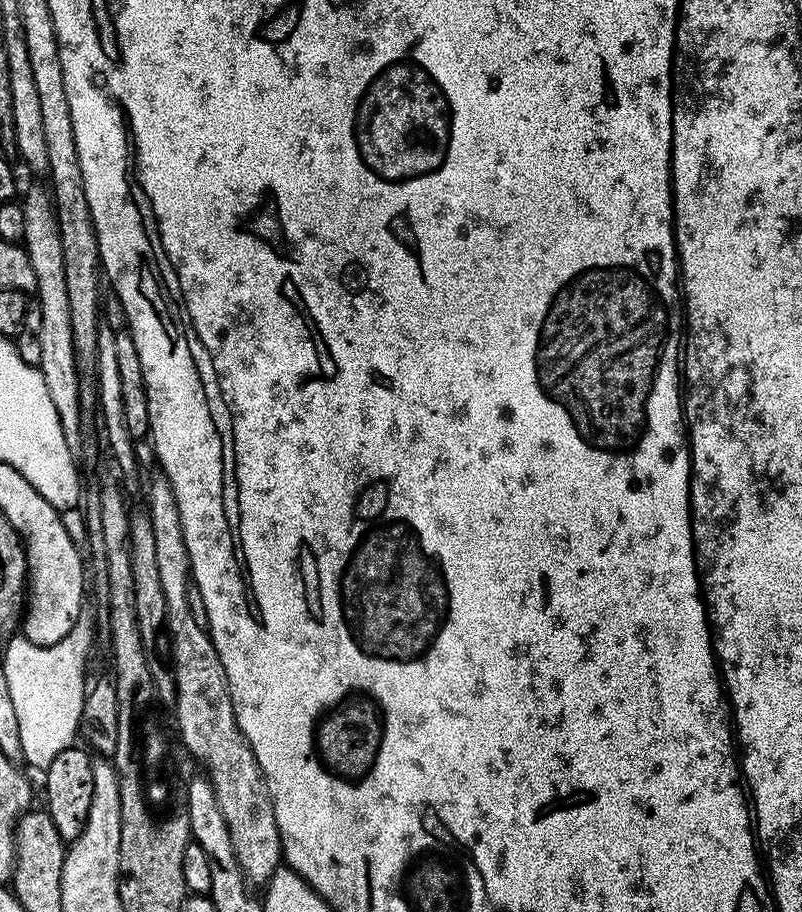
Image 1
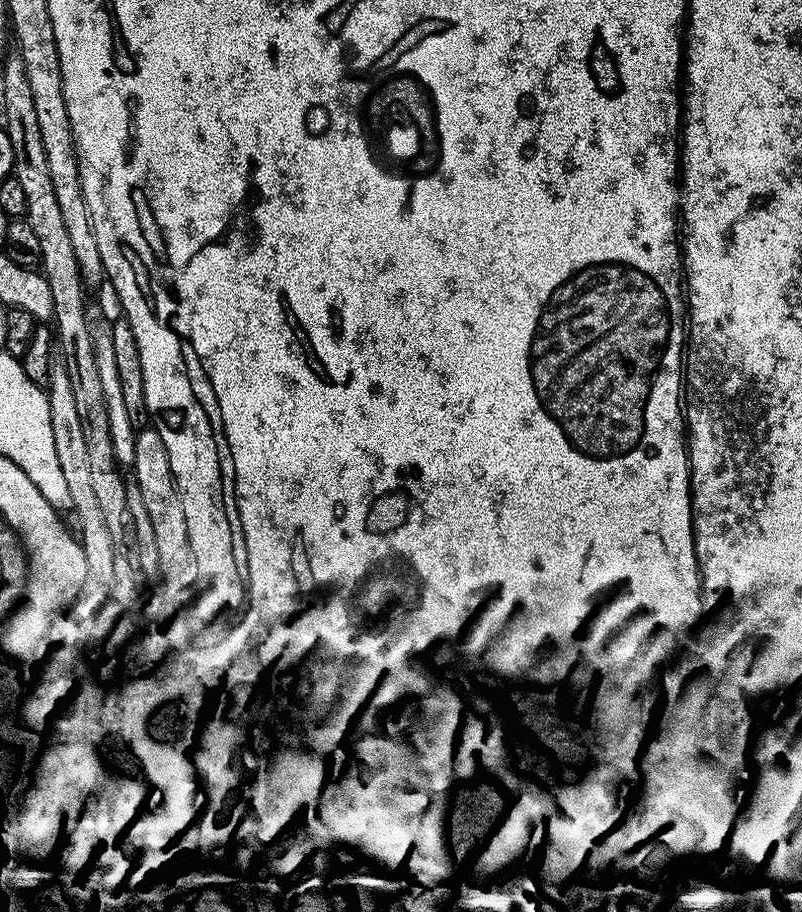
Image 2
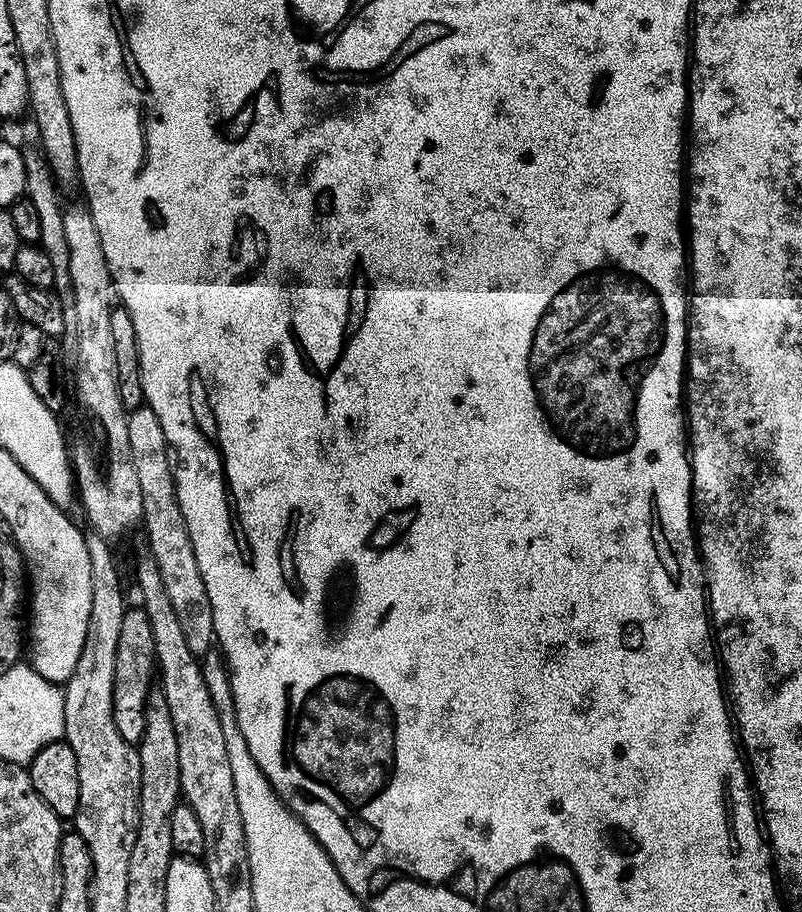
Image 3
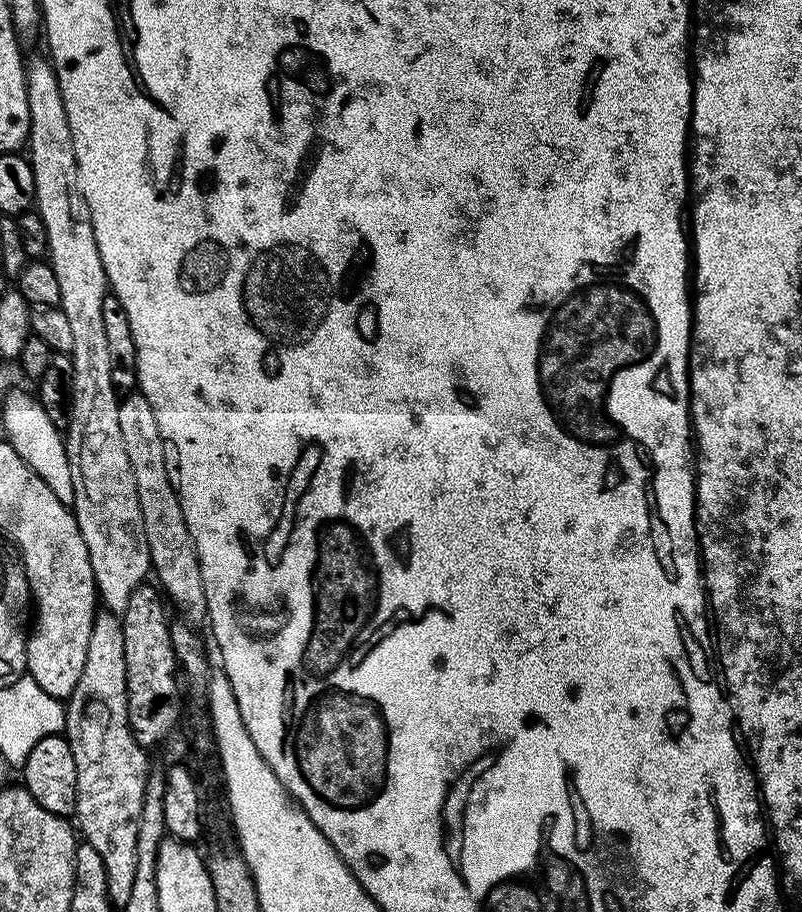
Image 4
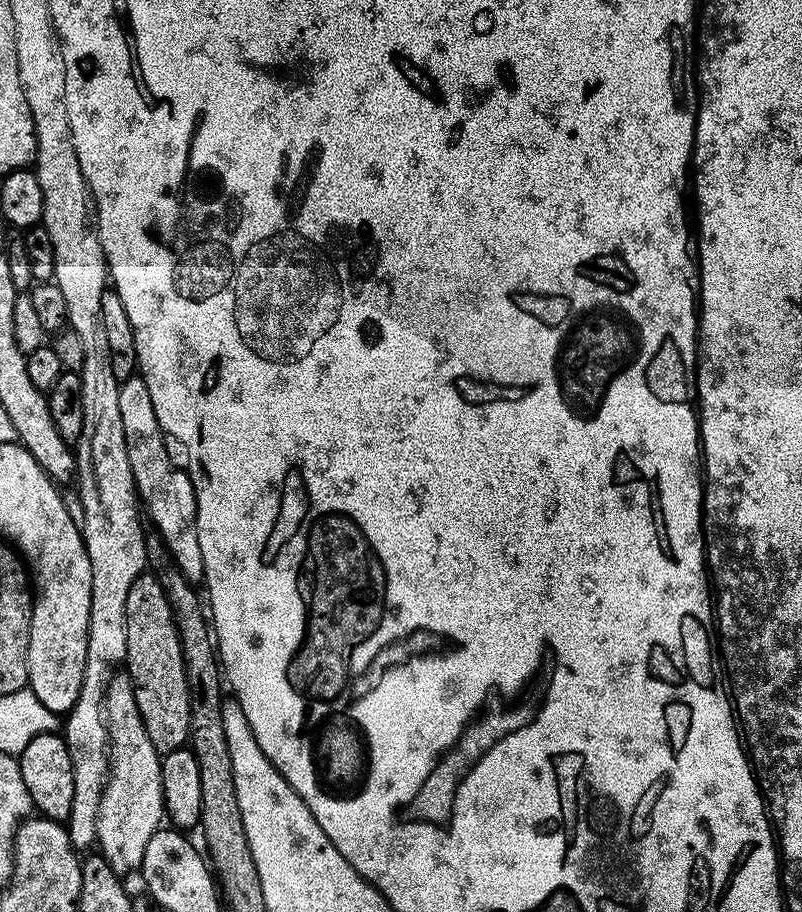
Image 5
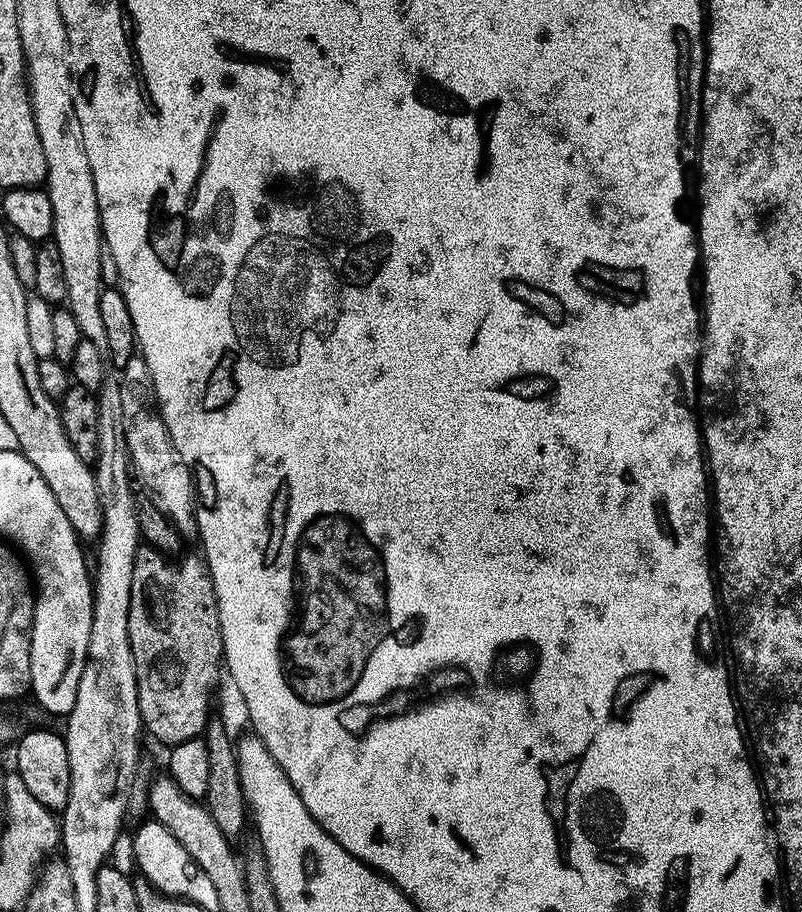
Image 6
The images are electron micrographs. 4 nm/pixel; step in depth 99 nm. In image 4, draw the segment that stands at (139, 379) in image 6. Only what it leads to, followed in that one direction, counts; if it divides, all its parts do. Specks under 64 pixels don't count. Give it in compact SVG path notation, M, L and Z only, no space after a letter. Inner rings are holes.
M133 390L120 400L118 426L122 426L122 443L130 457L130 470L134 470L134 486L138 486L138 506L142 506L142 522L146 530L146 542L152 559L151 571L160 579L163 595L176 603L177 613L186 617L188 624L204 624L206 586L202 586L202 570L186 518L182 514L177 485L168 477L168 456L164 453L166 441L158 430L154 409L138 390Z

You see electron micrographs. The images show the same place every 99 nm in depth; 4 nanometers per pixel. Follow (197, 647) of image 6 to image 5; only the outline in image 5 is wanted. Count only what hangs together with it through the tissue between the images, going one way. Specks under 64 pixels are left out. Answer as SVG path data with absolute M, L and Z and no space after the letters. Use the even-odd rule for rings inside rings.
M151 574L139 576L134 582L134 586L130 586L130 594L126 597L124 664L128 676L132 680L134 702L138 702L138 714L142 718L142 726L146 726L146 734L150 734L150 742L154 742L154 750L163 754L185 747L189 743L191 730L190 694L187 690L186 666L183 665L182 646L171 614L170 604L162 586Z

